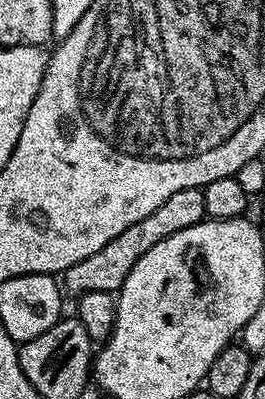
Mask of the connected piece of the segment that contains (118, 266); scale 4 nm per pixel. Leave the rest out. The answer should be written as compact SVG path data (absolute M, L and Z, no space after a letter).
M197 187L181 189L181 193L173 193L173 197L169 197L169 201L165 201L165 205L161 205L161 209L153 209L153 213L149 213L149 217L137 221L137 225L129 225L129 229L125 229L125 233L113 237L113 241L109 241L109 245L105 245L105 249L93 253L93 257L85 257L85 261L77 261L77 265L62 272L62 286L67 291L71 290L72 296L75 297L90 291L118 292L125 277L129 277L133 265L137 265L137 261L141 261L141 257L145 257L145 253L149 253L149 249L153 249L153 245L157 245L157 241L165 241L165 237L173 237L173 233L181 233L181 229L189 229L189 225L202 223L205 216L205 197L202 190Z

